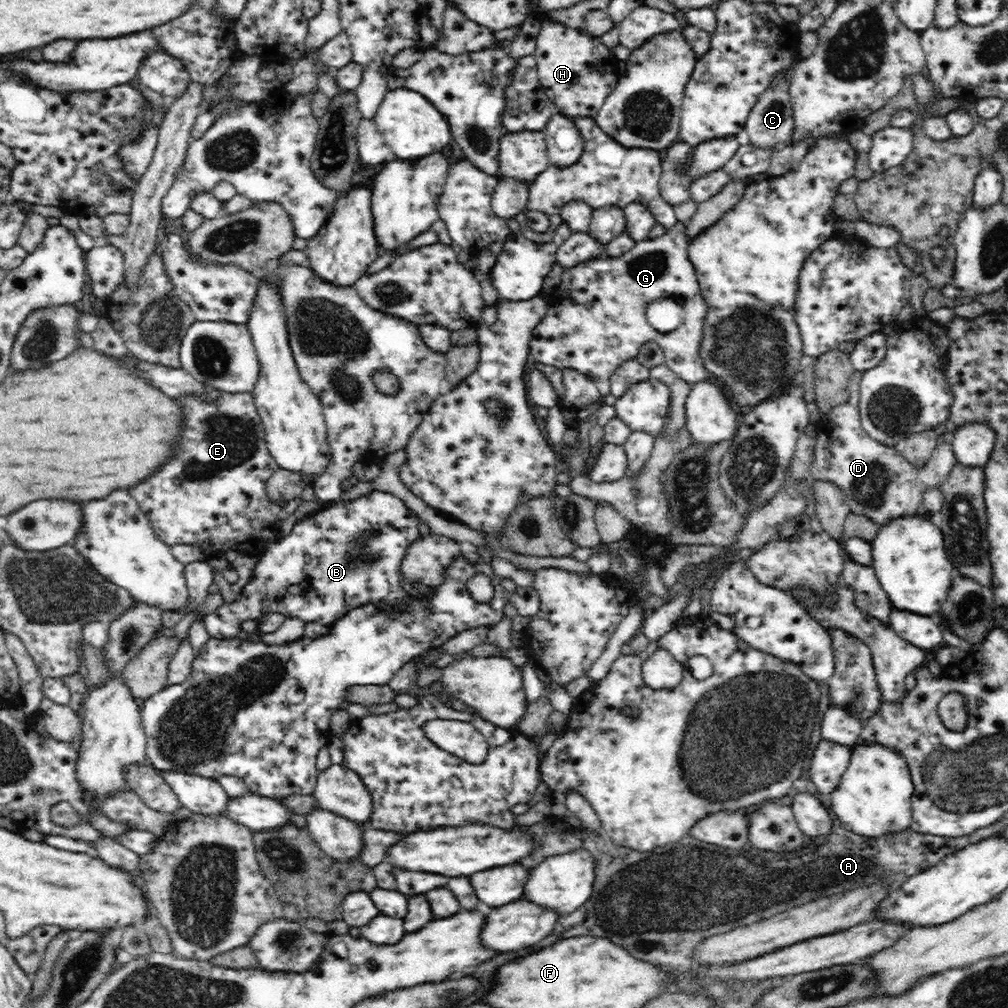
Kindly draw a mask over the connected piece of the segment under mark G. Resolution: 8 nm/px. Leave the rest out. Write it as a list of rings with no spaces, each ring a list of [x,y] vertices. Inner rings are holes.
[[[676,224],[674,228],[663,235],[644,239],[634,245],[629,251],[620,256],[604,256],[592,258],[574,265],[574,268],[564,270],[560,284],[548,296],[549,308],[546,317],[537,328],[534,328],[530,340],[529,354],[536,363],[554,366],[557,369],[572,368],[574,371],[587,376],[598,387],[602,396],[611,394],[610,378],[612,374],[626,362],[635,360],[647,342],[654,342],[662,349],[665,366],[678,379],[685,380],[691,385],[700,381],[708,381],[710,371],[703,364],[699,355],[699,345],[704,338],[704,321],[708,314],[706,300],[704,300],[694,265],[688,254],[689,239],[685,235],[685,224]],[[670,298],[678,302],[683,309],[681,326],[671,332],[655,330],[646,317],[647,307],[652,302]]]

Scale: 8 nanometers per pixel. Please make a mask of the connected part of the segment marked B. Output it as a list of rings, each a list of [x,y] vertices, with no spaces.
[[[378,489],[369,490],[358,500],[338,502],[322,512],[308,514],[308,518],[293,526],[290,534],[274,538],[257,554],[258,561],[248,582],[231,603],[222,603],[214,610],[214,614],[203,616],[206,632],[218,640],[239,638],[243,636],[240,627],[243,622],[259,621],[262,616],[272,612],[287,619],[297,618],[304,623],[331,626],[348,611],[366,603],[374,603],[375,606],[386,603],[389,606],[385,600],[394,600],[398,604],[398,600],[404,596],[404,590],[400,588],[396,576],[400,576],[401,560],[408,546],[421,534],[418,522],[418,515],[400,497]]]

